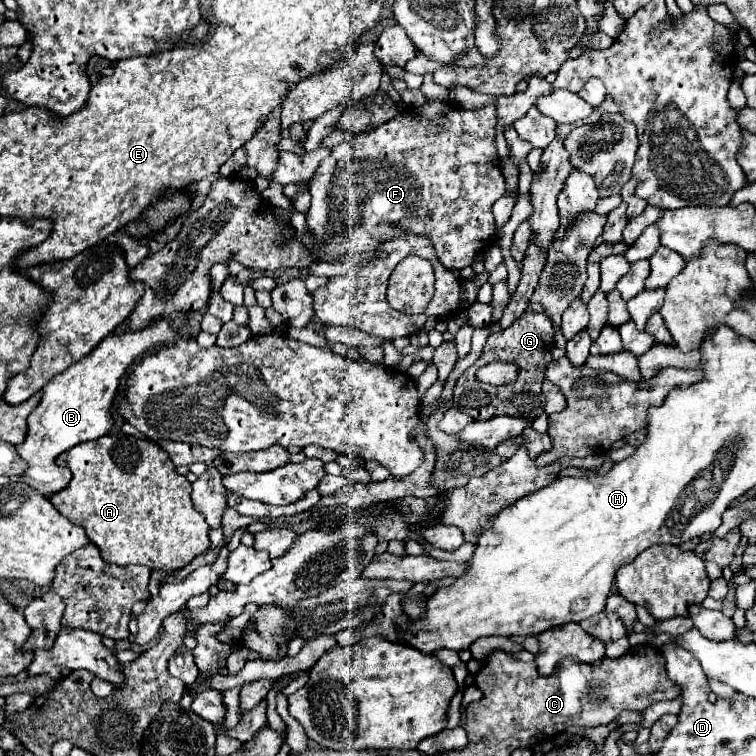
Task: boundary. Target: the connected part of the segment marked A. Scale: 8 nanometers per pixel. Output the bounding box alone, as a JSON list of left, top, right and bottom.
[51,434,211,572]

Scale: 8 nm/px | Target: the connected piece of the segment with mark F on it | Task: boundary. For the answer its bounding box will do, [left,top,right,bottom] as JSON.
[305,102,505,270]

